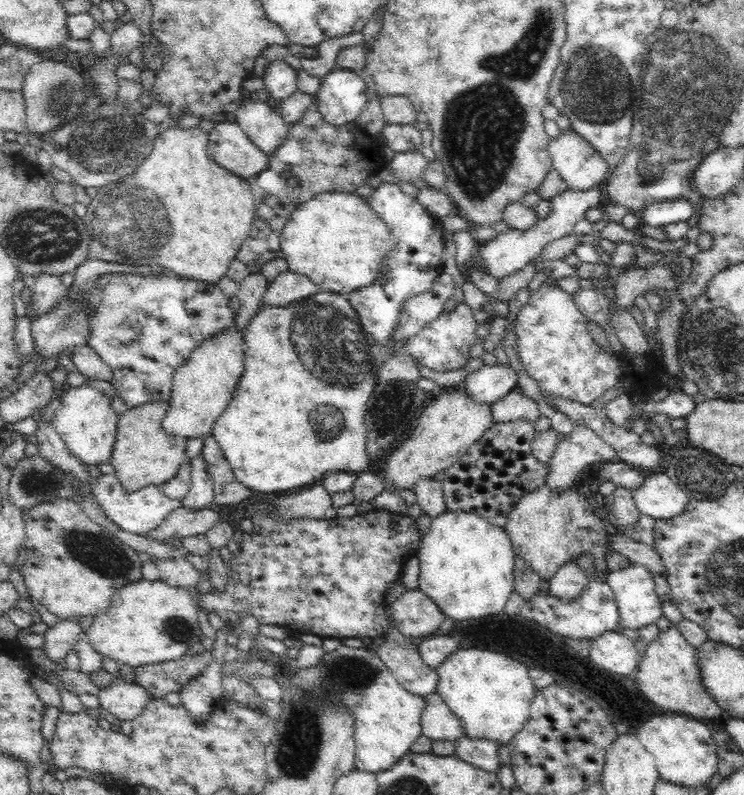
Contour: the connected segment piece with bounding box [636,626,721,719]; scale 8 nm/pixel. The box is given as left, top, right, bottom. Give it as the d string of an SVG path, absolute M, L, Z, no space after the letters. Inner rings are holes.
M676 626L660 630L659 635L646 646L642 662L638 664L636 680L644 696L662 710L686 714L690 719L716 718L720 714L721 708L702 684L697 649L685 641Z

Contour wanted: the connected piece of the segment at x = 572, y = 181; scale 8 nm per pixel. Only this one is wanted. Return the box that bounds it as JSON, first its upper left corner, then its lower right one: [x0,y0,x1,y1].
[548,128,611,190]

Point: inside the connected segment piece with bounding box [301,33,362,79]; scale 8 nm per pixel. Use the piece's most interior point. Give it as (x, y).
(324, 61)

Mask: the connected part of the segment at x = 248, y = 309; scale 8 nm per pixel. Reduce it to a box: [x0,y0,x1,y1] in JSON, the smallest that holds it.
[233,273,269,331]

